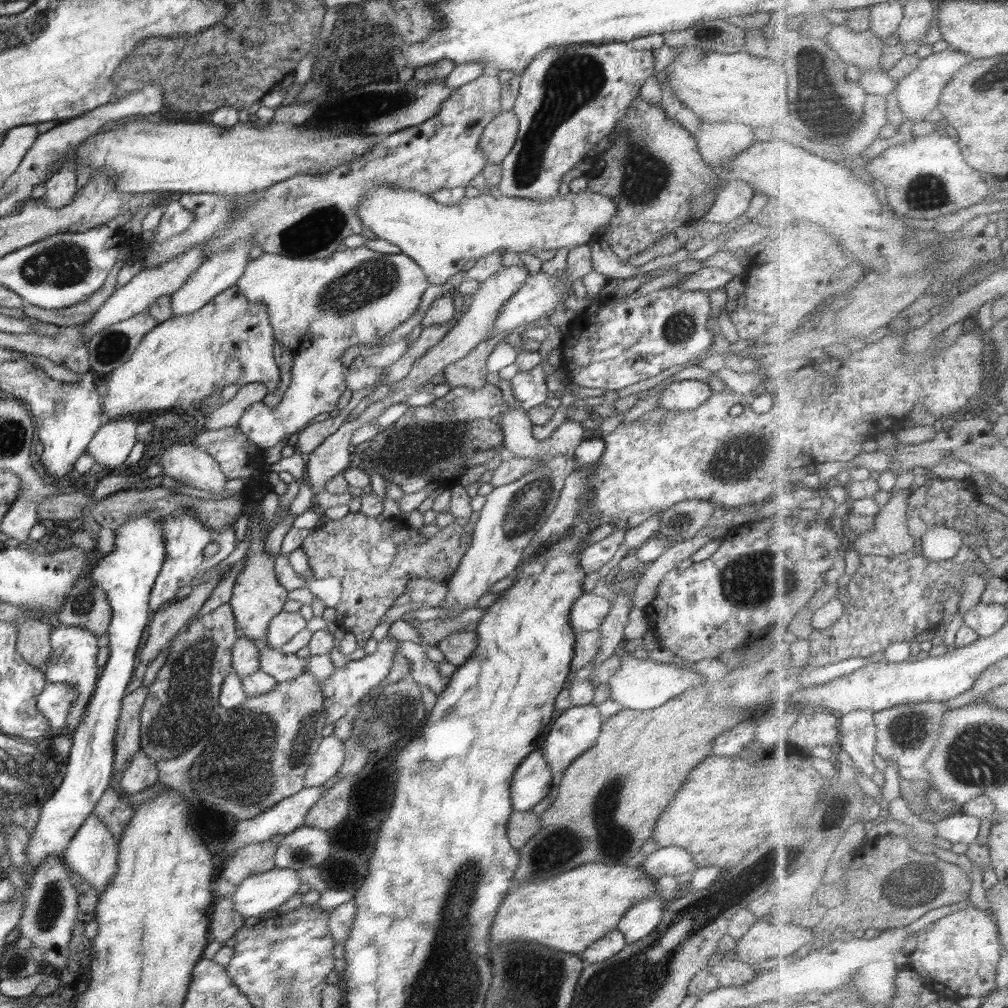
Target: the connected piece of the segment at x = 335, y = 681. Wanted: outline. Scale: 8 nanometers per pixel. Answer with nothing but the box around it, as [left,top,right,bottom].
[320,634,399,725]

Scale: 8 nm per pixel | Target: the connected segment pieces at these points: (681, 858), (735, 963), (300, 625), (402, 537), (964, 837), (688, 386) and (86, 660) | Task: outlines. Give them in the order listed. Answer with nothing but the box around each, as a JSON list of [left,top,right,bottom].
[[640,846,697,879],[708,953,757,987],[266,611,306,649],[301,511,471,649],[935,812,982,846],[657,379,712,410],[42,624,98,733]]

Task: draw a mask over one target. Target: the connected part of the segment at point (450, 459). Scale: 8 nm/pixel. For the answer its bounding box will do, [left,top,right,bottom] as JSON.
[353,384,509,486]

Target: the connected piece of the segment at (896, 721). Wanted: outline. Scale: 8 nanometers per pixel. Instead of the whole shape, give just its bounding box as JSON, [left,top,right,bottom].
[876,701,950,784]

